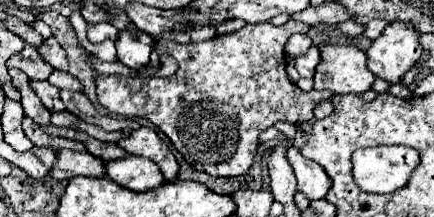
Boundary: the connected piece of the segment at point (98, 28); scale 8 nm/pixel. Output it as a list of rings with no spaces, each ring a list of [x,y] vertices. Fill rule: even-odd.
[[[102,22],[102,24],[96,24],[96,26],[88,26],[88,38],[94,44],[102,42],[106,38],[116,40],[116,36],[118,36],[118,30],[112,24],[108,24],[108,22]]]

